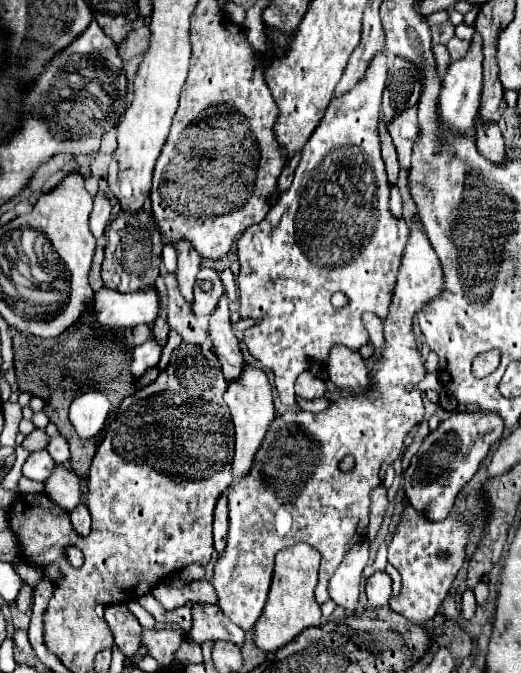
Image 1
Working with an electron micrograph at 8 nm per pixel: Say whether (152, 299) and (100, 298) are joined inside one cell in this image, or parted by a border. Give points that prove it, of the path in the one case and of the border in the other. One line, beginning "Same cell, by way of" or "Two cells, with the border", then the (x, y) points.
Same cell, by way of (125, 307)

